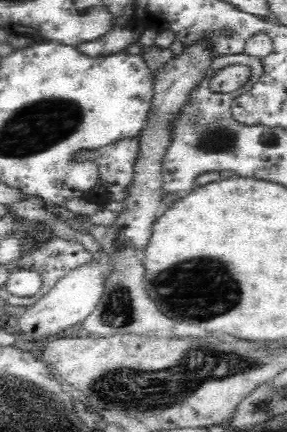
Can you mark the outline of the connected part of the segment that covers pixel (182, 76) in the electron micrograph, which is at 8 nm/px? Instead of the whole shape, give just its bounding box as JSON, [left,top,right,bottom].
[112,46,213,252]

